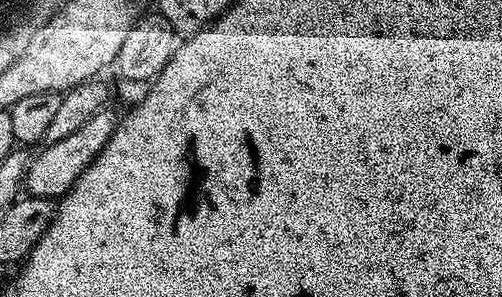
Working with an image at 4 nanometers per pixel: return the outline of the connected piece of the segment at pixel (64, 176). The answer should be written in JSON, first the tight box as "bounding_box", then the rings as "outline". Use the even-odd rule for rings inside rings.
{"bounding_box":[23,107,118,199],"outline":[[[112,107],[99,109],[74,135],[66,135],[66,139],[47,142],[39,150],[40,154],[33,156],[28,162],[28,172],[24,174],[23,188],[34,197],[51,197],[59,199],[65,197],[74,187],[74,183],[87,169],[92,166],[94,159],[106,147],[106,143],[114,135],[118,124],[118,114]],[[44,149],[44,150],[43,150]]]}

